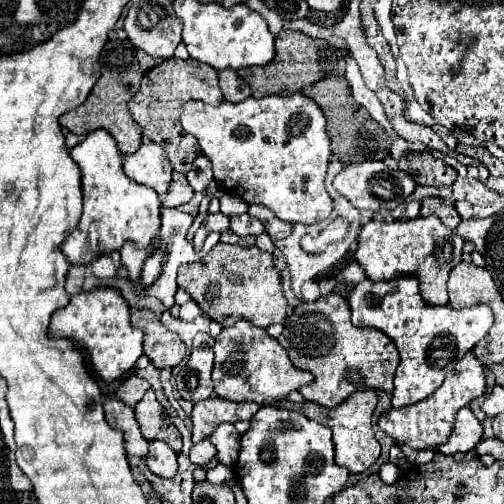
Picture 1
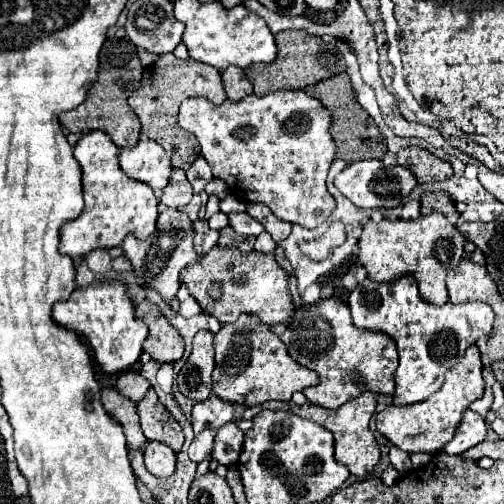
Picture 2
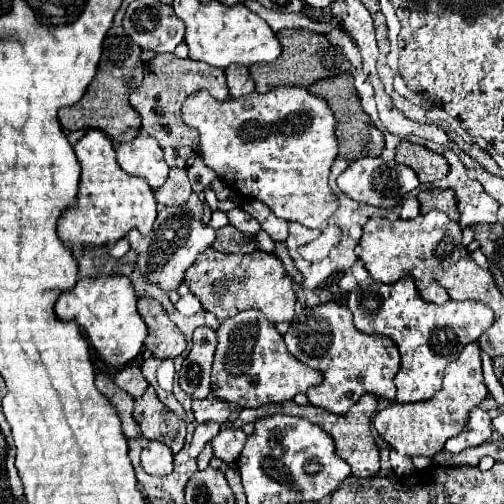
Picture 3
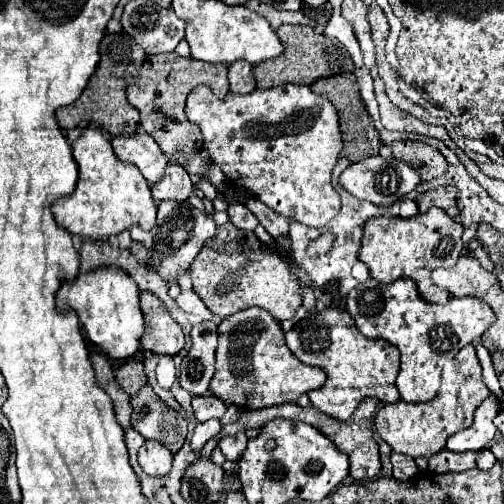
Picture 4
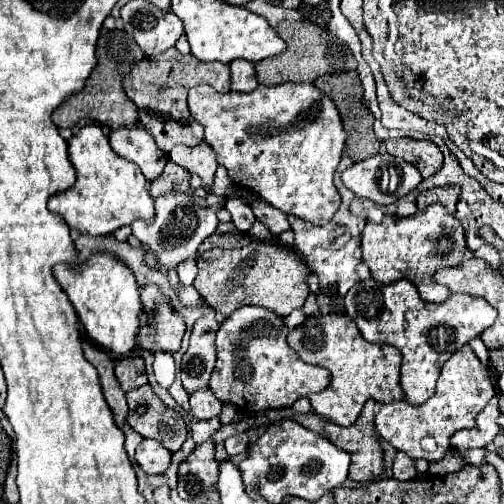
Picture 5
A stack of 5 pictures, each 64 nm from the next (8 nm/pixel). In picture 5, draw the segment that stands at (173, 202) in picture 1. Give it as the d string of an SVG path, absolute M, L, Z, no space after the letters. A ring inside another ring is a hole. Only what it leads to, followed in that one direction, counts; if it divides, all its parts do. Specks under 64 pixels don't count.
M168 162L160 178L156 178L150 184L152 198L160 198L168 192L188 192L188 190L190 190L190 174L174 162Z

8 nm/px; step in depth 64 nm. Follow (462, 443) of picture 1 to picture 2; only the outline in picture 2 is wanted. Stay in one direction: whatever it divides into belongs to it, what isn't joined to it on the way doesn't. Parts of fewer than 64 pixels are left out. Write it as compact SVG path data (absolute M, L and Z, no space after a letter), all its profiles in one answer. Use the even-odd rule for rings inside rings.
M464 410L460 426L454 434L454 438L444 446L446 454L462 454L468 448L480 444L482 440L486 440L486 424L484 418L480 418L476 412L472 410Z

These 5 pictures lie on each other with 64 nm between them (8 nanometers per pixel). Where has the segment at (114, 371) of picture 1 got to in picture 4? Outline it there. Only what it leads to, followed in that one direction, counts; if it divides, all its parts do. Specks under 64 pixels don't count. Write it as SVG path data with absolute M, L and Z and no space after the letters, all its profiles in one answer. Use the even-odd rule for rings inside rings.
M98 268L80 274L74 282L66 282L58 290L58 308L68 308L78 314L92 344L96 344L108 358L126 360L140 348L140 338L144 334L144 320L138 306L136 282L126 272L116 272L116 268Z

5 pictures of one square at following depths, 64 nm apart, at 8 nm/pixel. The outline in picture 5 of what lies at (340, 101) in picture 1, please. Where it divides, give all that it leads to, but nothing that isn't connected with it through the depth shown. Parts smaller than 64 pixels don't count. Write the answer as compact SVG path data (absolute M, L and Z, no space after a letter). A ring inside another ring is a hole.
M344 72L344 74L334 74L334 76L320 76L314 86L324 92L326 96L332 98L332 102L336 104L342 122L344 122L344 130L348 132L348 140L346 140L346 154L352 158L352 162L360 162L364 158L376 156L378 148L380 148L380 140L374 136L374 116L370 114L368 106L362 102L362 84L358 78L358 72Z

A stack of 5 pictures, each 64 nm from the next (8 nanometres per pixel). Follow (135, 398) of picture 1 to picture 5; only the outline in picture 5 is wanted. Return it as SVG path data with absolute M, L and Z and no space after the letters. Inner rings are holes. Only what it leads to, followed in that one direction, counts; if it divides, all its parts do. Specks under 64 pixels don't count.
M122 358L116 364L116 378L122 386L124 392L130 392L134 388L140 388L148 382L146 378L146 370L144 370L144 360L142 358Z

